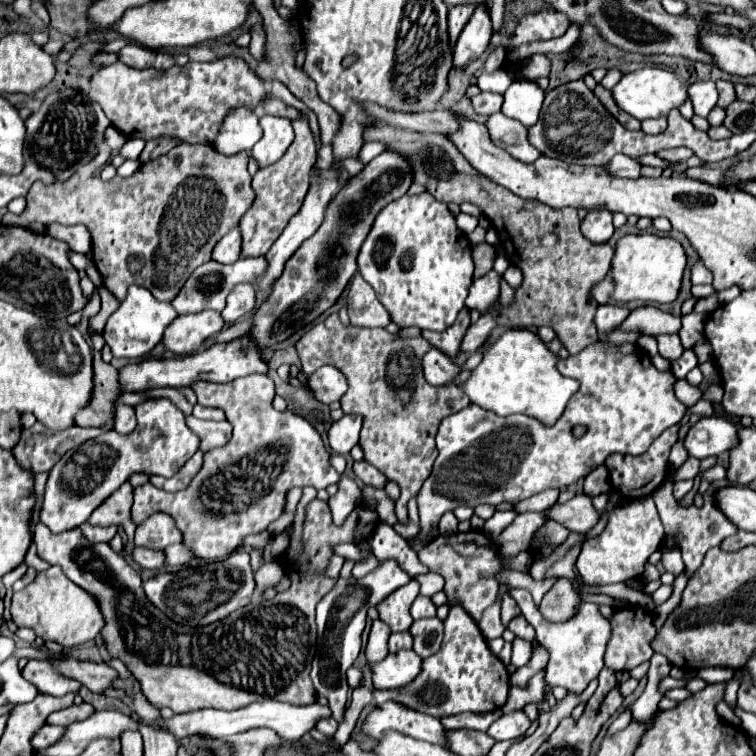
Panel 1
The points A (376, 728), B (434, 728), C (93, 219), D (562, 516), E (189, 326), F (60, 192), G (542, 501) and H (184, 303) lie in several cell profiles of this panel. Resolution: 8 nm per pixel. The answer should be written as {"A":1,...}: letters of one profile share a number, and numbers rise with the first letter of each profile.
{"A":1,"B":1,"C":2,"D":3,"E":4,"F":2,"G":5,"H":6}

